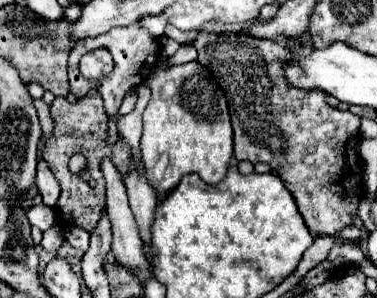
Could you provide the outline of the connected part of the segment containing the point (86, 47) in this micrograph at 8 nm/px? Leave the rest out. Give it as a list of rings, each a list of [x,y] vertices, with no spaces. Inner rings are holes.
[[[129,26],[129,28],[111,28],[109,32],[101,34],[101,36],[95,36],[95,38],[85,38],[81,42],[75,44],[75,48],[71,50],[69,54],[69,84],[71,84],[71,94],[75,98],[83,98],[89,90],[99,90],[103,94],[103,100],[105,100],[105,110],[109,116],[115,116],[119,106],[121,106],[121,100],[123,96],[127,94],[127,90],[143,84],[149,74],[153,72],[153,66],[157,64],[157,56],[159,56],[159,42],[153,34],[149,34],[149,30],[145,30],[143,26]],[[95,48],[107,48],[113,56],[113,72],[109,76],[101,76],[97,80],[89,80],[89,78],[83,78],[81,72],[79,72],[79,60],[83,54],[87,54],[89,50],[95,50]]]

